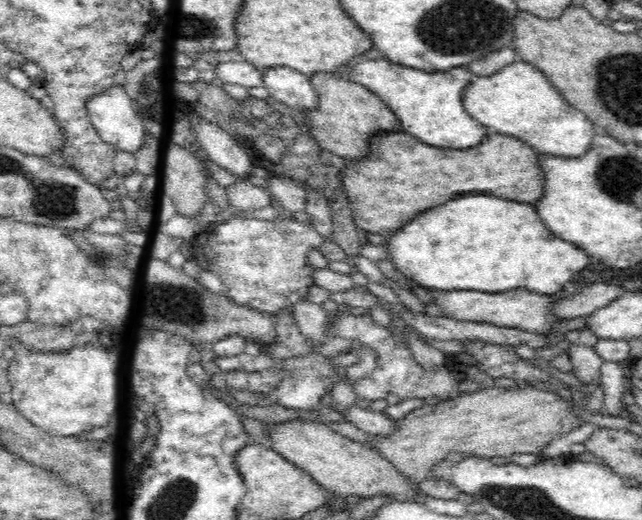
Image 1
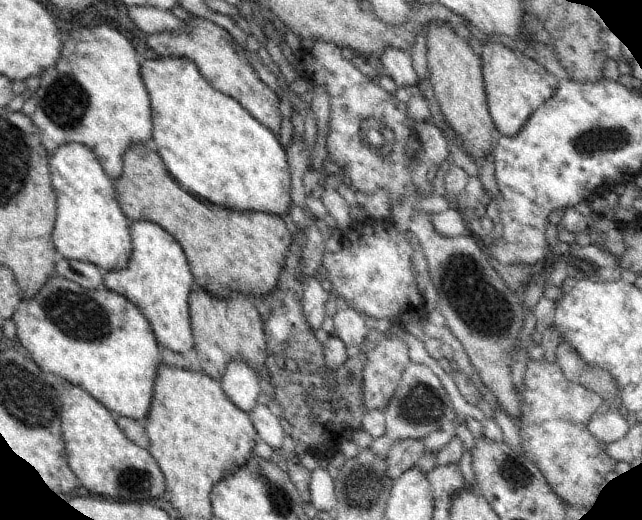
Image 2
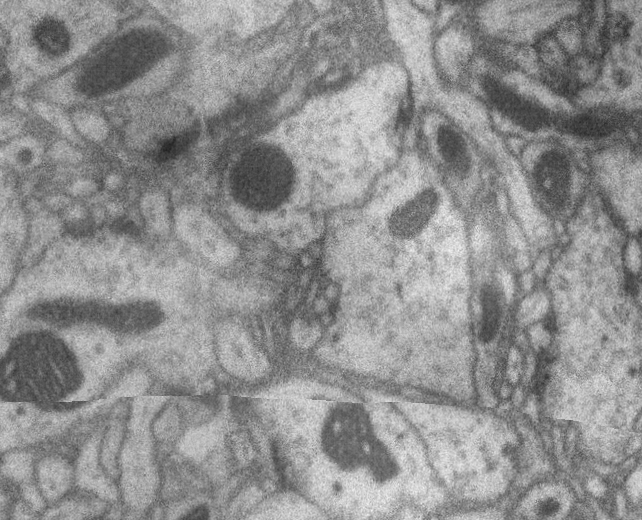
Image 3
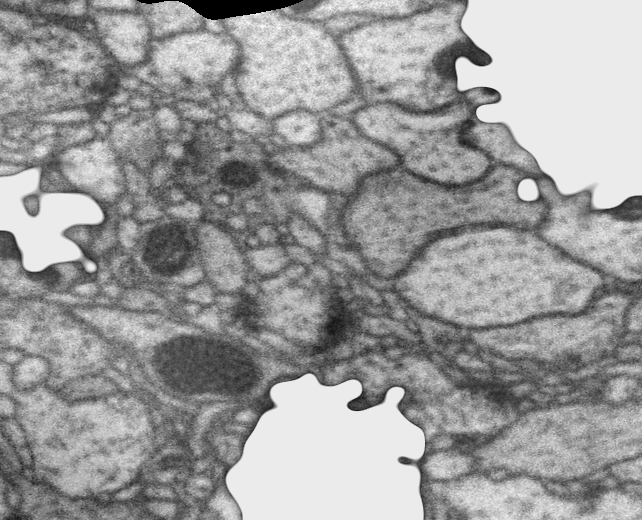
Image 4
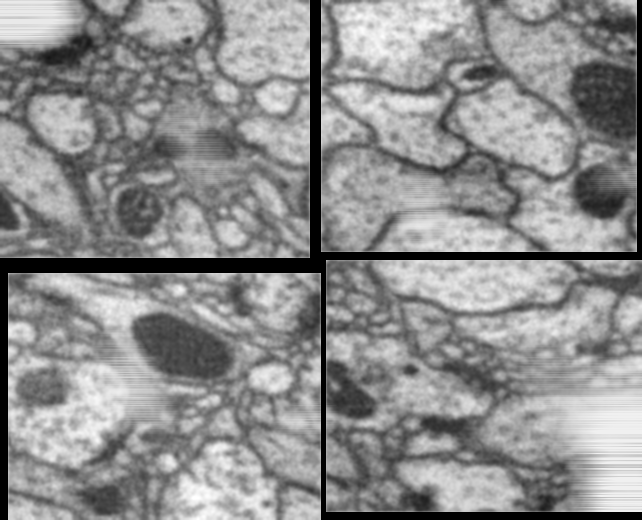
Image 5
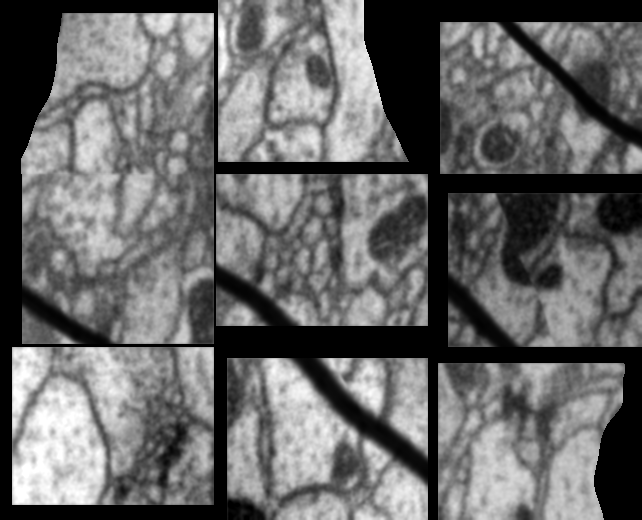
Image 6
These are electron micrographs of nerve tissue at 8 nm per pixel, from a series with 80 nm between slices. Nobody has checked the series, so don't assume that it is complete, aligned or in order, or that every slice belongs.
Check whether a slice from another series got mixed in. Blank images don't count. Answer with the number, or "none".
3

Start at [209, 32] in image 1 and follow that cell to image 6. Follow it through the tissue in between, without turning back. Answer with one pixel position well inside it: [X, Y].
[97, 144]

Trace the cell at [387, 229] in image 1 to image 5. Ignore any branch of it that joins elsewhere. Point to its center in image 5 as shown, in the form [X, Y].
[343, 193]

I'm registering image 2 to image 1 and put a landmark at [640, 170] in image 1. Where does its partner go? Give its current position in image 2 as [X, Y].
[42, 89]

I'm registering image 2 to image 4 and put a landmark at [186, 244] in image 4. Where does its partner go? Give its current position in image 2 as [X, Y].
[401, 398]

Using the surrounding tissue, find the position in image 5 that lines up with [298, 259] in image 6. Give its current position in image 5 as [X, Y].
[334, 288]

